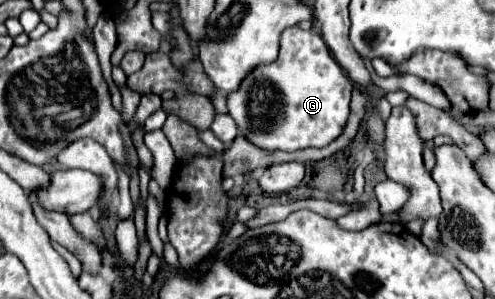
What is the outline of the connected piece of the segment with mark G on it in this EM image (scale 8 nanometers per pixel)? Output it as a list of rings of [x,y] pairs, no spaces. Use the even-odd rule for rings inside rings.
[[[289,27],[281,35],[279,57],[273,63],[255,67],[241,81],[239,89],[227,97],[227,107],[229,107],[229,115],[237,123],[239,133],[259,149],[265,149],[265,151],[299,151],[299,149],[307,149],[307,147],[319,149],[319,147],[327,147],[331,141],[335,141],[343,133],[347,117],[349,117],[351,89],[353,89],[353,83],[349,81],[343,67],[333,59],[333,55],[329,53],[329,47],[321,39],[321,35],[311,33],[311,31],[303,31],[301,27]],[[257,87],[261,87],[265,91],[269,87],[273,87],[273,93],[277,97],[275,105],[271,107],[273,119],[269,119],[269,129],[255,129],[253,127],[253,111],[249,109],[249,103],[251,103],[251,93],[257,91]]]

